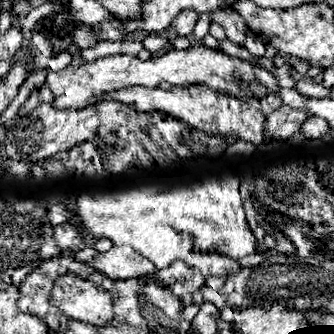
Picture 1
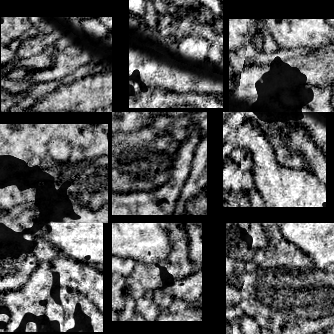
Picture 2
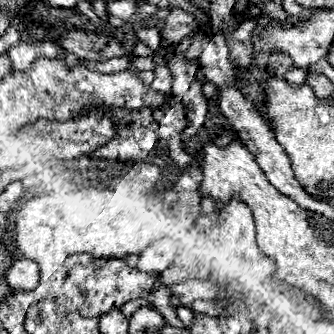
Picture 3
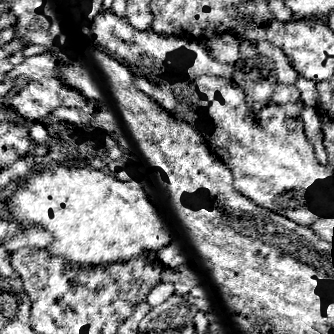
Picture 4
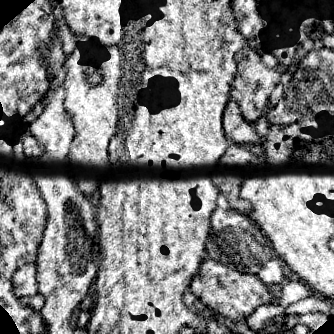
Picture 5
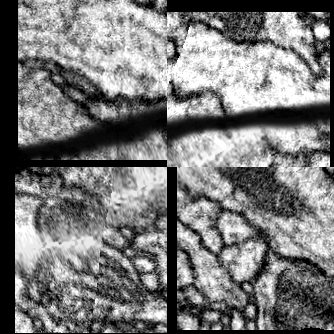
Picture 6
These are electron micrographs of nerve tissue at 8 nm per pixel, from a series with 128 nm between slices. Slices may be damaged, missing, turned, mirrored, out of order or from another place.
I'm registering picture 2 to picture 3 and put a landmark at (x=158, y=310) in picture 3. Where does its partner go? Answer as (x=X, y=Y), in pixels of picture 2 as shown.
(x=127, y=309)

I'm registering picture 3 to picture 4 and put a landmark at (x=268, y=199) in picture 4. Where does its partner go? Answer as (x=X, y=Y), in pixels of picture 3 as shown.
(x=304, y=183)

